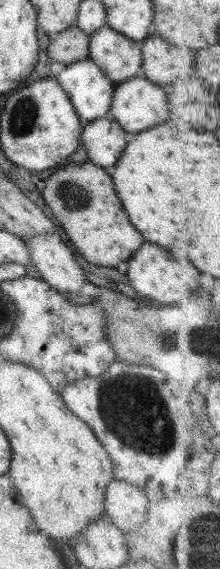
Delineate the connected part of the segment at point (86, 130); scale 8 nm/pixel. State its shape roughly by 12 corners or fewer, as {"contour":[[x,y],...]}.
{"contour":[[109,115],[86,123],[79,138],[86,160],[113,166],[125,131]]}

